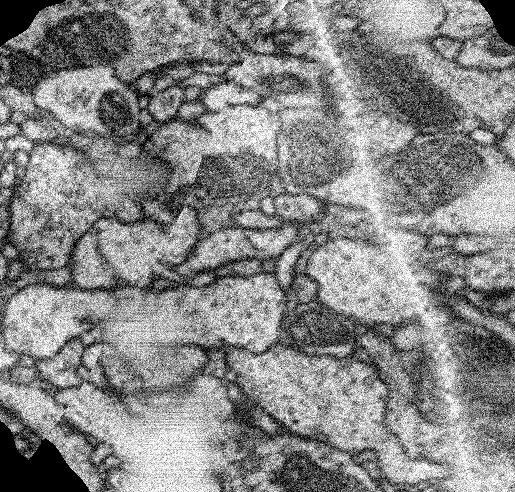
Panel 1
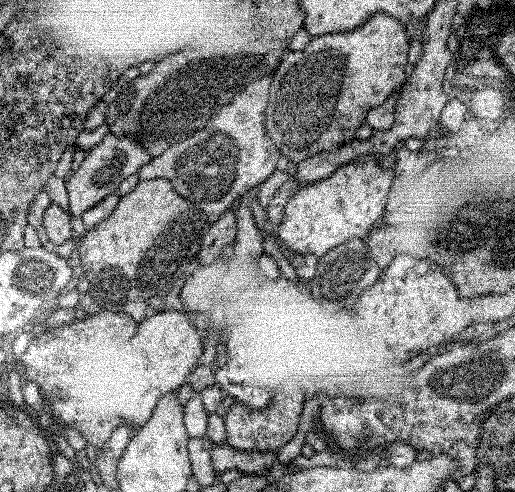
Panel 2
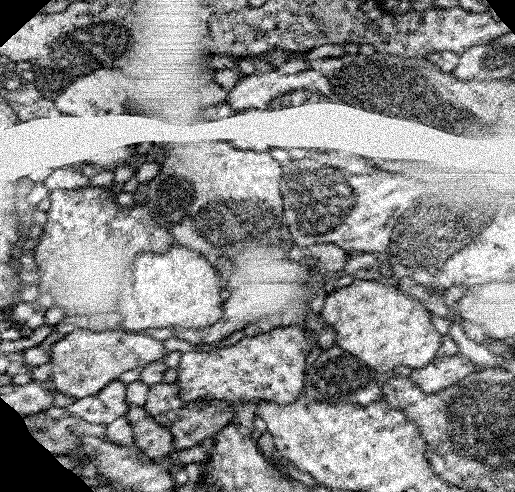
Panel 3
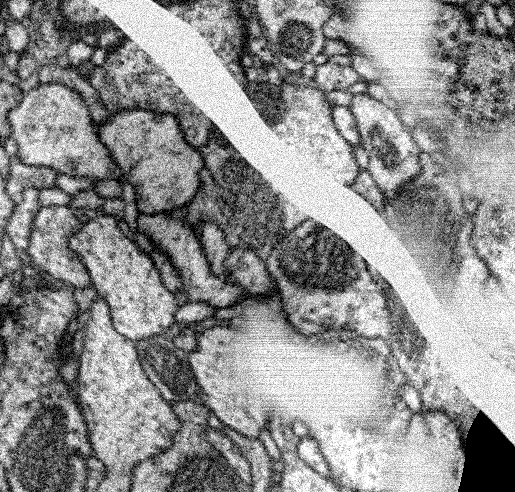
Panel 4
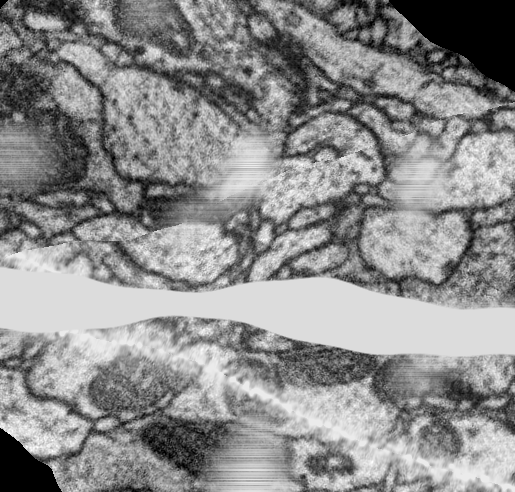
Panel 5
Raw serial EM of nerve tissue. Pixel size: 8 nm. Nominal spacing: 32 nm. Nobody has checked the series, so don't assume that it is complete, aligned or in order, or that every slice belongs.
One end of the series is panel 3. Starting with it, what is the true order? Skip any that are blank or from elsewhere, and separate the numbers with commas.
3, 1, 4, 5, 2

